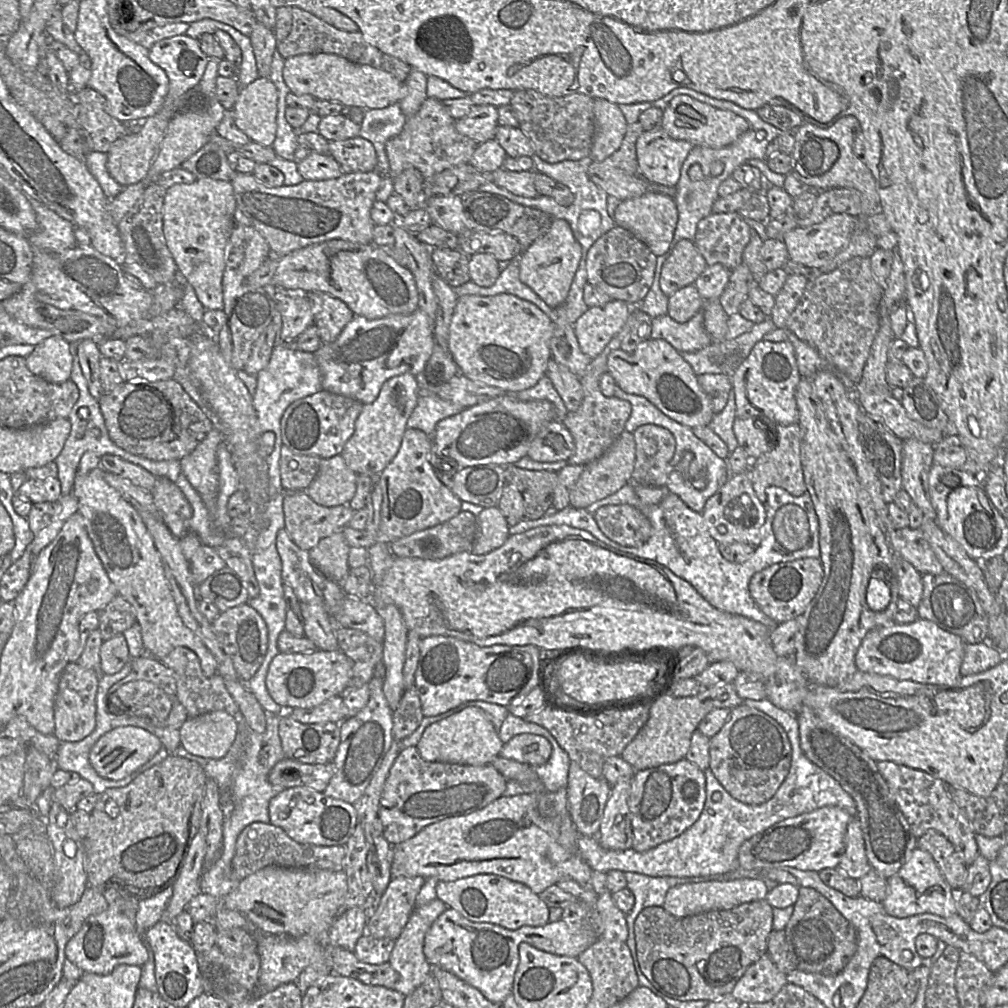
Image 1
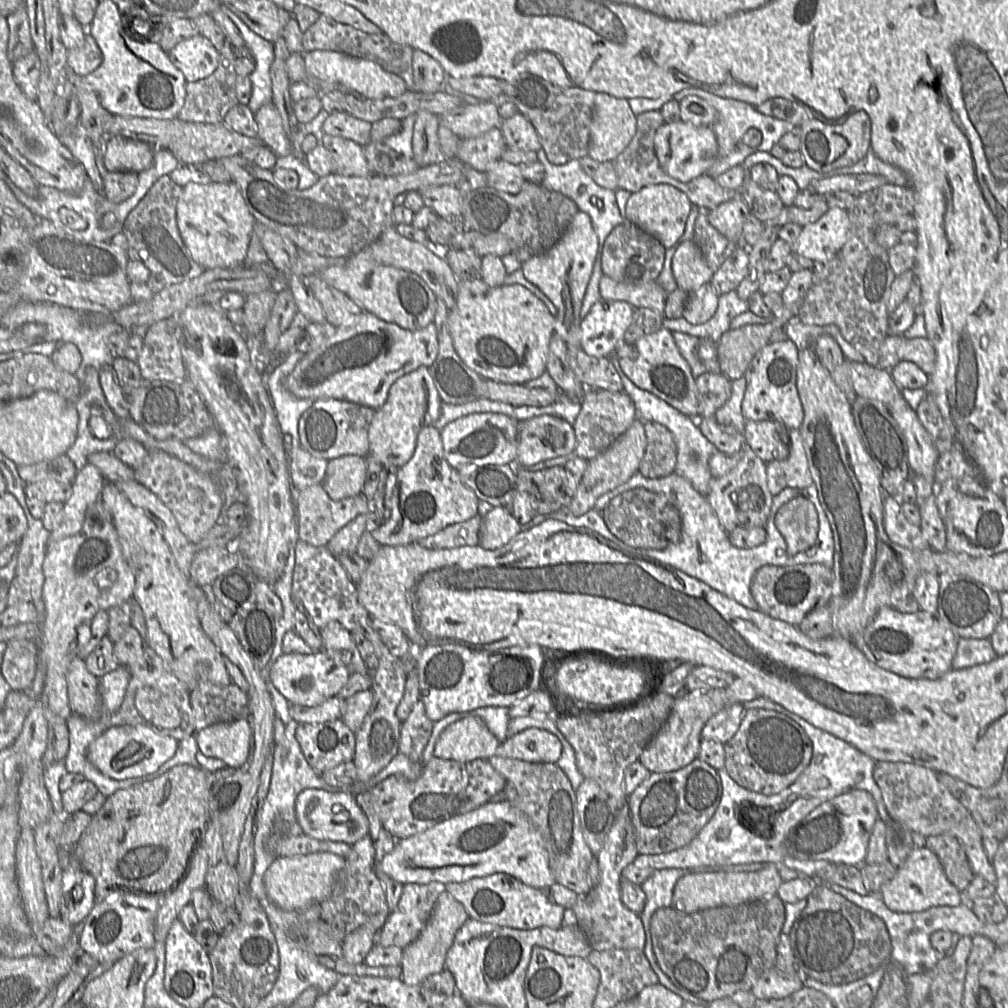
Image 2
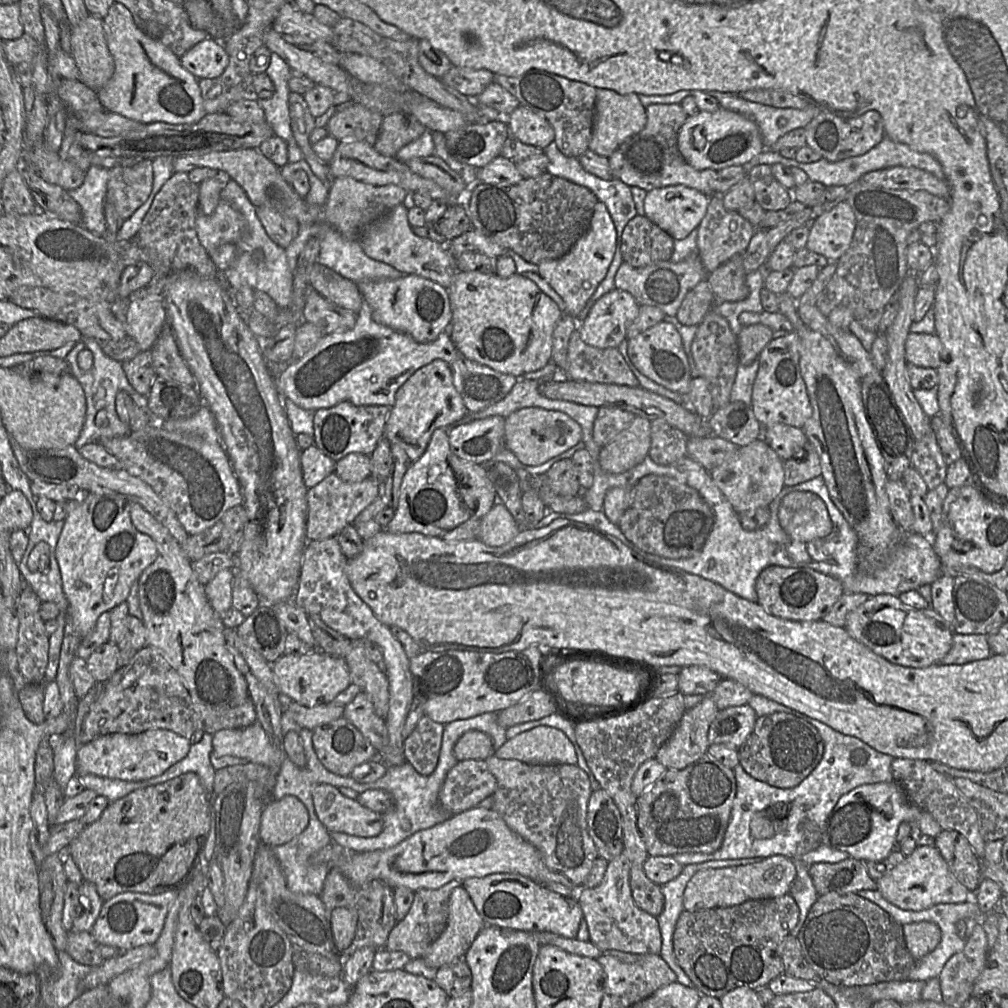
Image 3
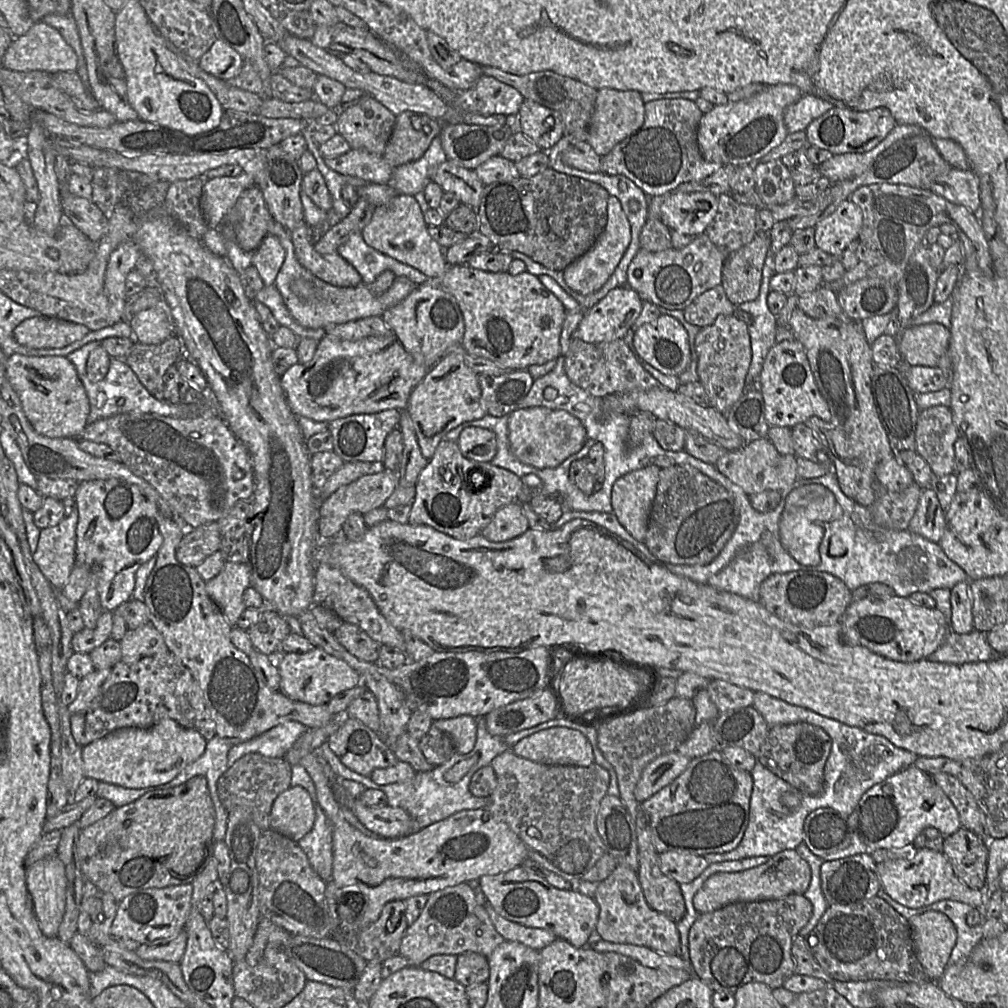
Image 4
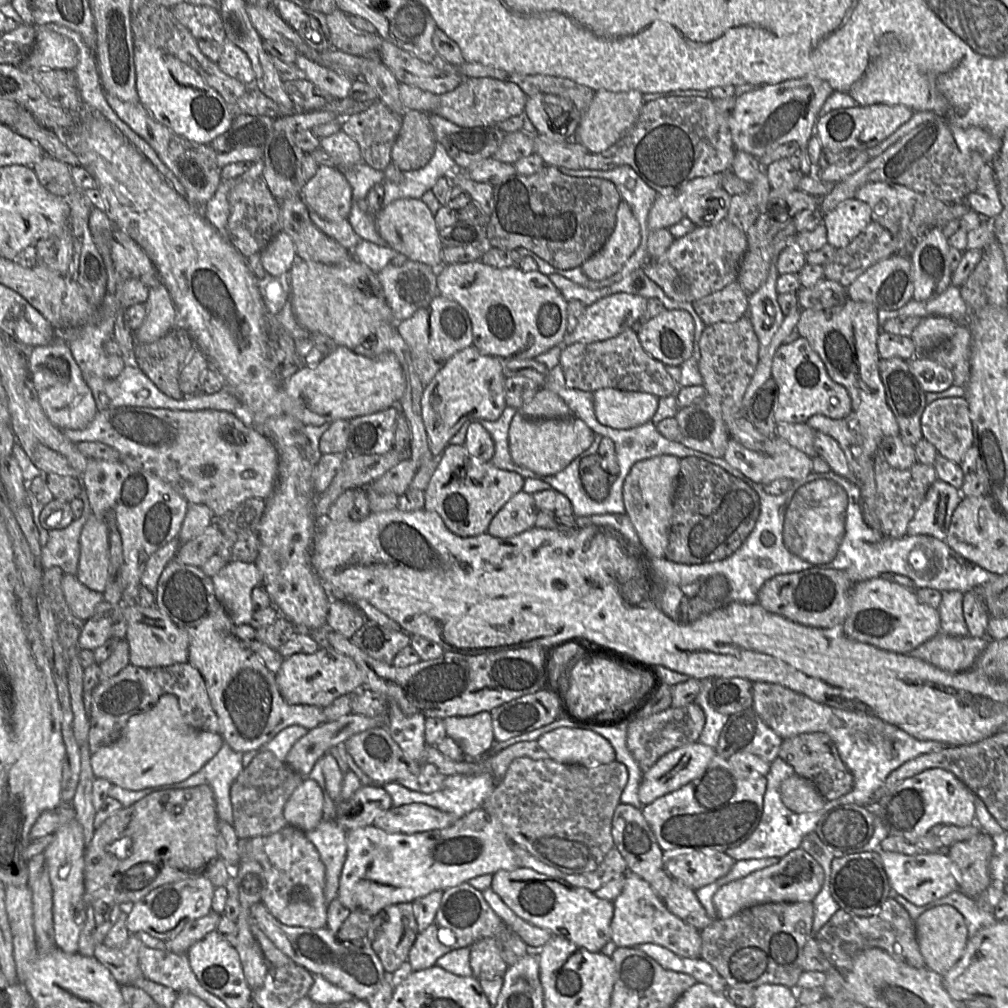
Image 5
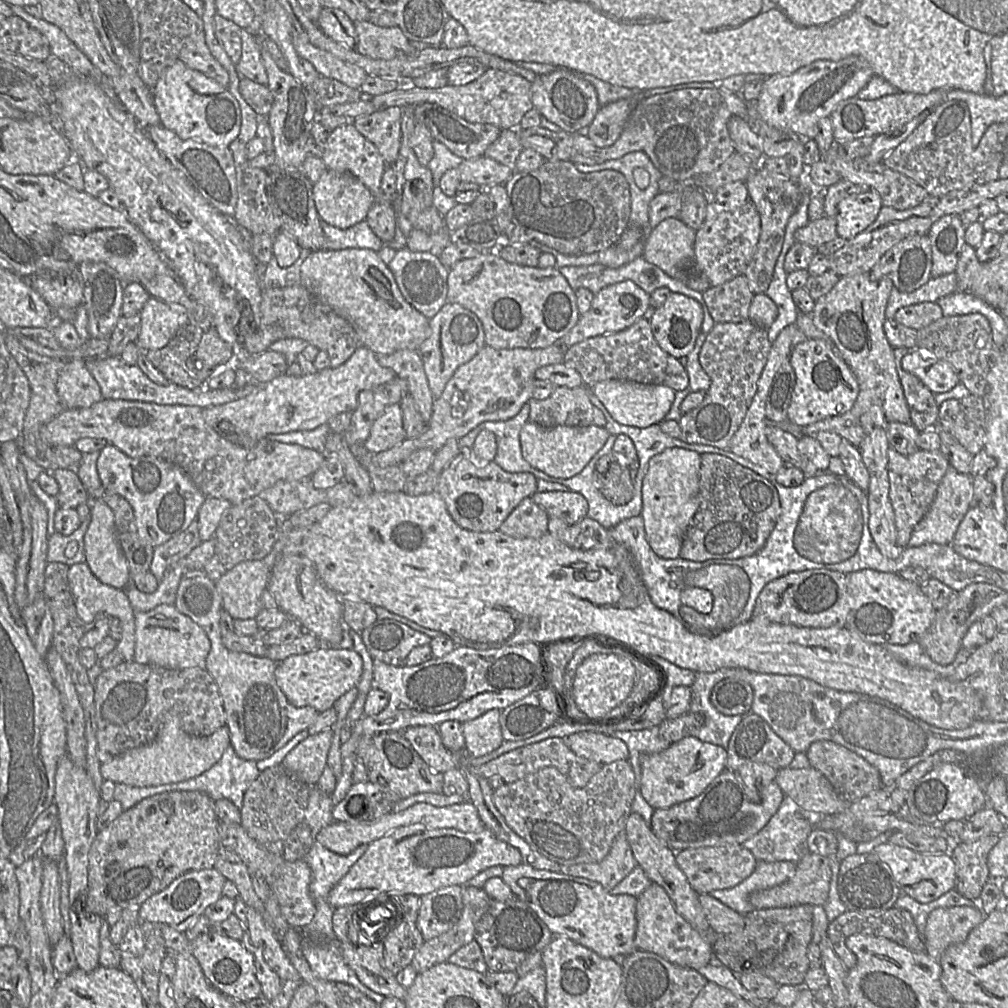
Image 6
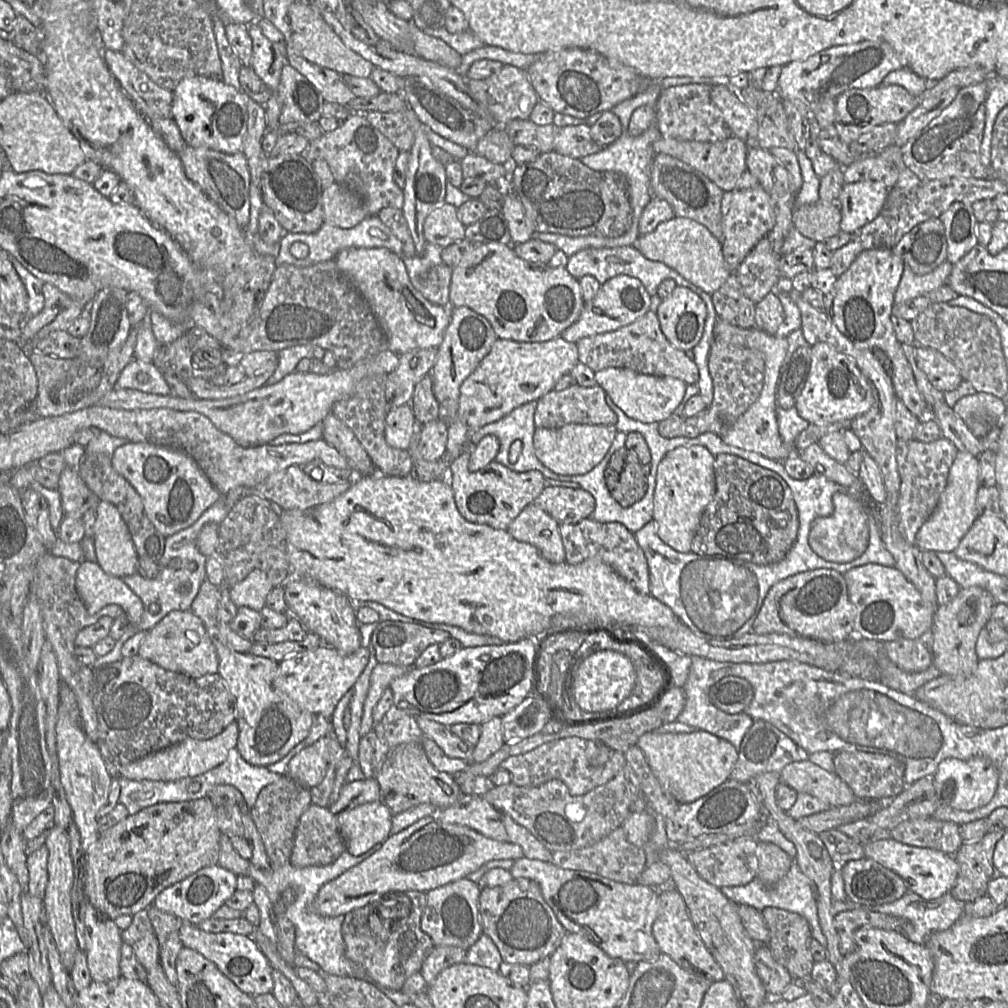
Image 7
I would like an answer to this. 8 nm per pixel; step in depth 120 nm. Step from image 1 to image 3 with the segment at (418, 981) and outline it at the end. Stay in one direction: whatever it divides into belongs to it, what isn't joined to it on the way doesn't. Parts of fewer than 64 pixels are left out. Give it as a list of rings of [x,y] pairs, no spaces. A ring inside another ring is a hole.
[[[456,887],[449,900],[446,929],[427,949],[422,959],[434,969],[464,958],[478,934],[487,926],[467,891]]]

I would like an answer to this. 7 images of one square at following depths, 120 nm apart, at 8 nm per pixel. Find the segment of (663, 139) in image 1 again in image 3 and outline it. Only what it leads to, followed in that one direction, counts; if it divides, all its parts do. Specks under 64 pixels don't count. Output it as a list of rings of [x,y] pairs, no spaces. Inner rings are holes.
[[[719,106],[714,112],[699,111],[688,116],[678,133],[678,149],[686,162],[696,170],[719,171],[735,165],[750,166],[767,148],[753,119]]]

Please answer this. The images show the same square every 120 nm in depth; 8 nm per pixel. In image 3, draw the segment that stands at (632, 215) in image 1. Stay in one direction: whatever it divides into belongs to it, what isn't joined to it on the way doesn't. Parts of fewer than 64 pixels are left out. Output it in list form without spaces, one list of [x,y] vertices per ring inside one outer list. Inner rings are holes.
[[[684,185],[648,191],[644,215],[674,240],[685,239],[698,228],[706,214],[710,196]]]

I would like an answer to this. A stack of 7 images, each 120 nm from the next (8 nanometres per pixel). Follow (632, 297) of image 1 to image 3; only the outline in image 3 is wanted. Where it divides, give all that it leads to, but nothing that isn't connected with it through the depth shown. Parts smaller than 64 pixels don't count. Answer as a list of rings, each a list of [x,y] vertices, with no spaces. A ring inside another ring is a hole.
[[[636,215],[624,227],[619,250],[623,262],[639,268],[669,261],[674,239],[645,215]]]

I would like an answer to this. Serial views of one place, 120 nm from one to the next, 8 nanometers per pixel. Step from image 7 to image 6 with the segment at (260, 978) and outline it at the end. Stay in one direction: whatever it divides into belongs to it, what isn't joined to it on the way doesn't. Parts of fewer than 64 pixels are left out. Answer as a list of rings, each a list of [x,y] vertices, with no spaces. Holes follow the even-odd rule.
[[[163,925],[162,936],[164,946],[169,953],[191,953],[198,961],[209,983],[222,994],[232,1000],[247,1003],[262,996],[261,985],[256,978],[254,956],[241,941],[221,936],[214,931],[208,931],[194,940],[187,939],[185,932]]]

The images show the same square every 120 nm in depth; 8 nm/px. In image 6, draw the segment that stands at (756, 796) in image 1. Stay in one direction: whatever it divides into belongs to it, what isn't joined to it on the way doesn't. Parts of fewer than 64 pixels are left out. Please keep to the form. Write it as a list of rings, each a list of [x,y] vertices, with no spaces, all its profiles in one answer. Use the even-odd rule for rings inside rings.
[[[829,740],[813,742],[805,752],[810,767],[821,772],[850,804],[883,787],[878,769],[855,752]]]

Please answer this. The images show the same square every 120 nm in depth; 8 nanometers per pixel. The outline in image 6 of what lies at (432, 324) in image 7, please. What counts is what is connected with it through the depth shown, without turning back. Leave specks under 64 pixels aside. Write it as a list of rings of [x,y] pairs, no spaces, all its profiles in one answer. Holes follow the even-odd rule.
[[[367,248],[323,249],[313,251],[301,265],[301,283],[325,306],[345,318],[354,328],[362,346],[376,354],[391,354],[397,350],[418,350],[429,337],[429,318],[416,310],[403,297],[395,277],[377,251]]]

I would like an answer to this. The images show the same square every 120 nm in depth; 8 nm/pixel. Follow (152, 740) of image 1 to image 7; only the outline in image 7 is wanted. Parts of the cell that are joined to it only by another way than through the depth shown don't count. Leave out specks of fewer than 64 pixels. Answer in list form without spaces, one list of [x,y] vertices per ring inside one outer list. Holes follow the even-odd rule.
[[[236,721],[230,723],[220,734],[206,740],[188,738],[173,746],[151,753],[122,767],[117,778],[131,780],[173,781],[185,777],[194,777],[222,764],[229,750],[236,748],[239,727]]]

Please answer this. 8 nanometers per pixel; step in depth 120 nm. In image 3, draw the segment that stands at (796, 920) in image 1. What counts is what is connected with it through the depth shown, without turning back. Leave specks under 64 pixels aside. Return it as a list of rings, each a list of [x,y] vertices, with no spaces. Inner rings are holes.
[[[858,893],[819,895],[796,937],[807,963],[822,980],[836,986],[905,981],[916,964],[906,946],[903,926]]]

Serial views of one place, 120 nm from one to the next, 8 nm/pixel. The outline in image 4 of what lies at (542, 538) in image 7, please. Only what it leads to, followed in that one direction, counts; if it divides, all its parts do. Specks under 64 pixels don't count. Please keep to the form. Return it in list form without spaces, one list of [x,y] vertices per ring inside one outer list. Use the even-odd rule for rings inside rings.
[[[515,501],[500,508],[480,534],[491,542],[505,542],[520,536],[529,528],[521,504]]]

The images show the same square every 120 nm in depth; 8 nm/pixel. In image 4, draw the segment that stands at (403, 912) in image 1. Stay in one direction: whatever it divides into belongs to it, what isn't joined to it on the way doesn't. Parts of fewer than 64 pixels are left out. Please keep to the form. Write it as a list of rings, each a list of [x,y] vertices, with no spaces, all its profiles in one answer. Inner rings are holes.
[[[468,883],[438,890],[428,895],[428,900],[417,920],[408,926],[402,938],[399,955],[406,958],[410,966],[420,966],[433,955],[456,955],[466,952],[479,953],[490,956],[493,951],[506,940],[495,929],[486,908],[476,900],[475,891]]]

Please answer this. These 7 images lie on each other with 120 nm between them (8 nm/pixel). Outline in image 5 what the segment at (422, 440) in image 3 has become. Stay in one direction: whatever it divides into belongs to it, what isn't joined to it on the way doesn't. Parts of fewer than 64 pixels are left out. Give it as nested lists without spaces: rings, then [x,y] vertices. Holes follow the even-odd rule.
[[[473,345],[456,352],[447,360],[434,378],[425,385],[421,399],[421,413],[428,446],[434,457],[442,454],[450,444],[450,439],[466,421],[495,421],[501,416],[507,406],[505,379],[502,360],[480,353]]]

